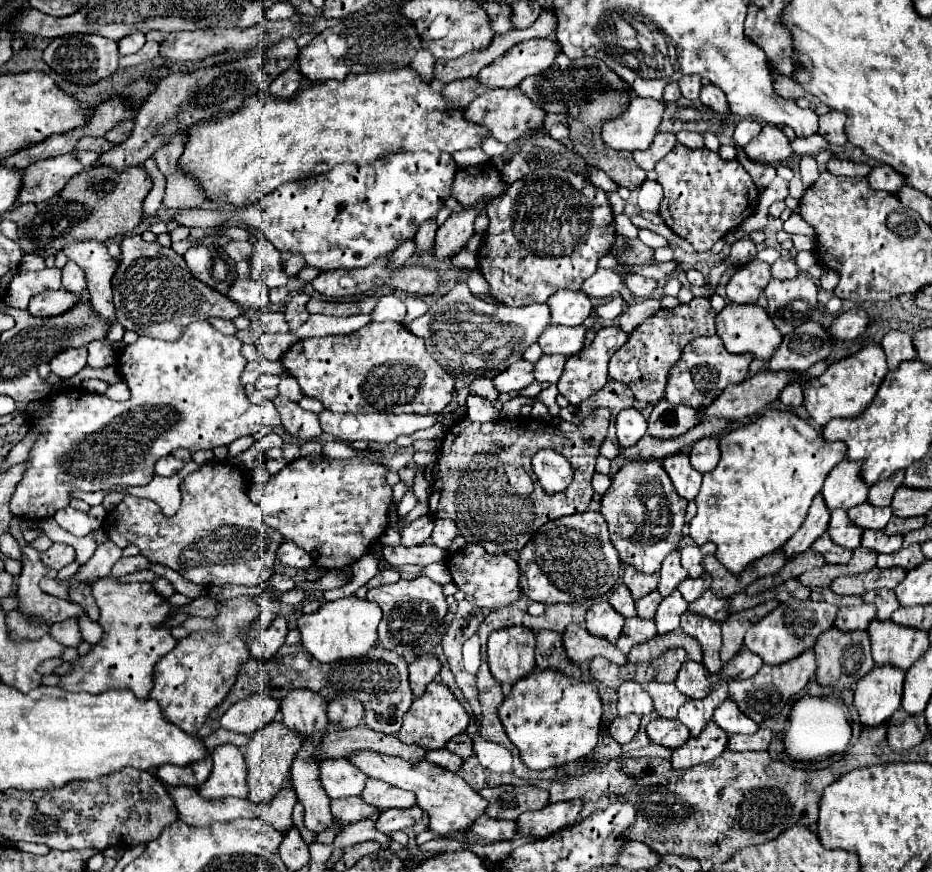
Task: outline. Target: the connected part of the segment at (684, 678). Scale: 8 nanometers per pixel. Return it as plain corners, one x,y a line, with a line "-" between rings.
686,661
678,673
676,687
688,699
704,699
712,691
718,679
720,679
718,675
708,675
702,663

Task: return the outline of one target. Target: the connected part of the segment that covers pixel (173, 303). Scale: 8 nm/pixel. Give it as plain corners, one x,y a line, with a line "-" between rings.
140,235
124,237
120,243
122,259
112,277
114,305
118,323
124,329
148,335
154,339
176,341
184,329
198,319
236,319
242,315
240,307
226,295
202,285
172,247
158,247
158,243
146,243

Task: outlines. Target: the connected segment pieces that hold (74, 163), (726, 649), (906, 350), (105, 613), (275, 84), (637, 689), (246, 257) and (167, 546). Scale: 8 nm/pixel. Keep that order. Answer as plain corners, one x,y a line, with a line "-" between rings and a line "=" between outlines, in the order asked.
76,153
58,155
52,159
42,159
24,169
24,185
18,197
18,205
22,203
42,203
64,189
64,185
80,173
84,167
78,161
=
766,601
766,603
762,603
762,605
756,605
756,607
748,609
748,611
740,611
740,613
730,615
730,617
722,623
724,643
722,643
722,649
720,649
720,659
722,659
724,663
728,663
728,661
742,649
746,631
748,631
754,623
758,623
762,617
766,617
768,613
772,613
776,607
778,607
778,601
=
900,331
886,333
884,339
882,339
882,347
886,351
890,371
898,369
898,365
904,363
904,361
916,359
916,349
912,345
912,337
906,335
906,333
900,333
=
106,577
92,585
92,595
100,607
98,623
104,635
88,655
72,661
70,673
60,677
58,685
66,691
86,691
92,695
110,689
130,689
138,699
148,697
156,661
176,647
176,639
164,627
176,607
160,597
152,583
120,583
=
290,67
290,69
286,69
284,73
280,73
280,75
272,81
272,85
268,87
268,91
270,91
274,97
278,97
278,99
286,99
286,97
292,97
294,93
298,93
298,89
300,89
302,83
304,83
302,73
298,73
296,67
=
626,681
620,685
618,689
618,715
626,717
630,713
636,713
640,717
652,713
652,701
650,695
644,691
642,685
634,683
634,681
=
230,241
230,245
226,247
226,253
234,261
250,261
254,253
254,245
250,241
=
206,463
182,481
182,505
174,517
166,517
162,509
148,499
128,495
114,511
106,515
104,531
108,539
118,547
124,549
128,545
136,545
140,547
140,555
148,557
150,563
160,563
164,567
170,567
176,573
180,573
186,581
192,581
196,585
214,587
214,585
236,583
236,585
256,587
274,575
276,551
286,539
282,537
282,533
278,533
276,529
268,527
262,521
262,511
256,503
250,501
246,489
248,489
246,479
238,467
222,463

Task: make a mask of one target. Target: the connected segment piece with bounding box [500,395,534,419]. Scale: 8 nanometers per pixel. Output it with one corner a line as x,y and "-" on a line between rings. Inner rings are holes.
514,397
512,401
508,401
502,411
500,411
500,417
506,417
506,419
514,419
520,415
520,407
526,405
526,403
534,403
534,399
524,399
524,397

